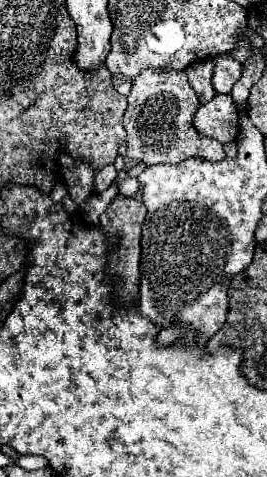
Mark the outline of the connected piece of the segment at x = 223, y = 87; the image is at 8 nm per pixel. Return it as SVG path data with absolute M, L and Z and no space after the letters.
M217 56L215 58L215 74L213 74L213 88L221 94L229 94L233 84L241 78L241 64L231 56Z

